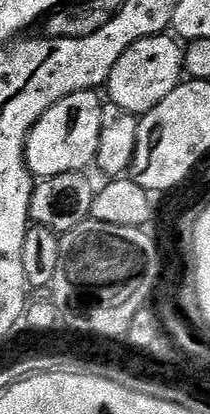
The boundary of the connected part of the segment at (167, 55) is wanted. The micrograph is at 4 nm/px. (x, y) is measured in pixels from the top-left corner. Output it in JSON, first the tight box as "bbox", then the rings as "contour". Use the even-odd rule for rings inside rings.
{"bbox":[105,33,183,116],"contour":[[[170,33],[154,34],[145,40],[137,40],[137,44],[130,46],[121,56],[121,60],[113,64],[113,72],[105,83],[105,91],[107,90],[108,94],[106,97],[125,112],[142,116],[157,108],[157,104],[161,104],[161,100],[165,100],[165,96],[169,96],[169,92],[179,86],[183,77],[183,46]]]}

